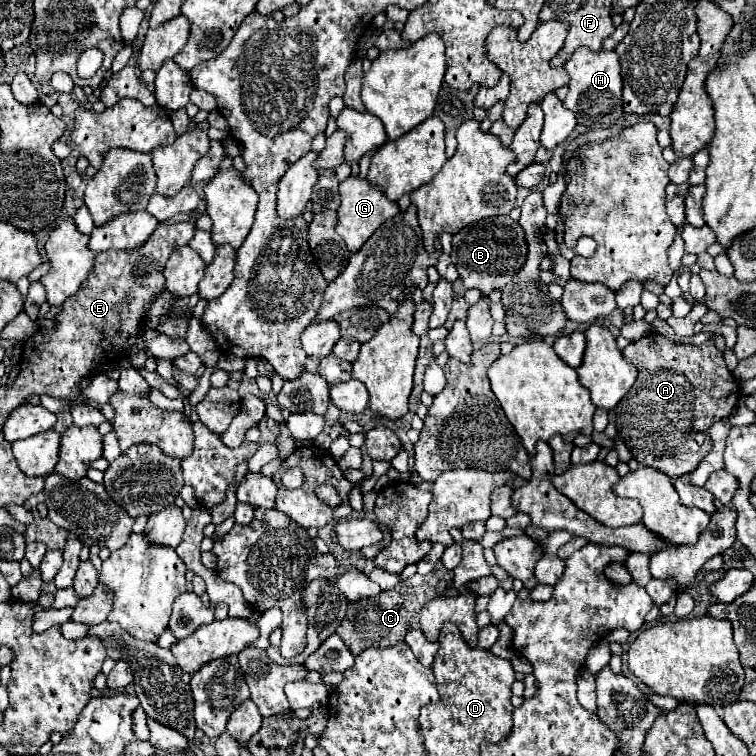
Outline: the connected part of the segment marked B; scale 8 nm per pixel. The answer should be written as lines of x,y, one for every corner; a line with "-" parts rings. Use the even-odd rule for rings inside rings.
495,216
489,220
479,220
477,224
465,226
461,232
453,234
453,252
451,260
463,280
465,288
477,288
483,296
493,290
501,290
503,284
509,284
513,276
525,264
525,236
521,226
511,216

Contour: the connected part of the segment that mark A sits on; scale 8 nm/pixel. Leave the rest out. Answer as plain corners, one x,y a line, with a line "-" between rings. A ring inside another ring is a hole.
647,332
641,340
631,342
623,356
637,366
639,376
625,394
625,400
615,408
619,438
641,464
653,466
669,478
691,474
713,446
709,436
699,444
695,434
727,418
741,396
723,354
713,342
699,346
677,344
659,332

